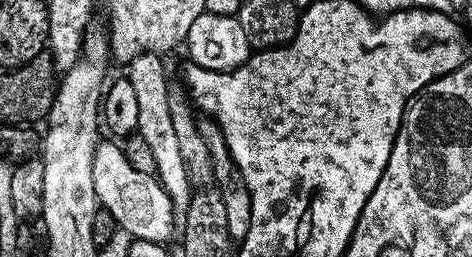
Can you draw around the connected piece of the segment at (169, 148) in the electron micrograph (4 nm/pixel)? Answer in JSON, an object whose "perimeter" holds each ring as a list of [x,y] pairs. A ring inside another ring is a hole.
{"perimeter":[[[144,51],[134,59],[128,60],[127,78],[131,86],[135,88],[135,98],[139,104],[139,121],[136,134],[147,141],[151,153],[155,157],[155,169],[157,180],[163,185],[163,189],[169,195],[172,210],[184,213],[189,207],[191,184],[186,173],[183,155],[179,153],[179,137],[175,134],[175,125],[171,122],[171,109],[167,106],[167,93],[171,77],[165,73],[165,63],[160,54],[152,51]]]}

